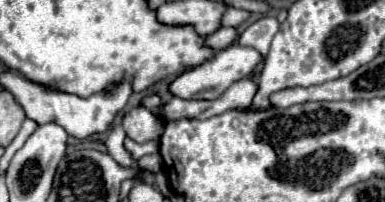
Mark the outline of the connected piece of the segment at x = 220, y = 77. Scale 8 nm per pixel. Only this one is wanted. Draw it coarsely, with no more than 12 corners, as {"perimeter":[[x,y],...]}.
{"perimeter":[[249,46],[217,52],[171,84],[185,100],[217,98],[263,56]]}

